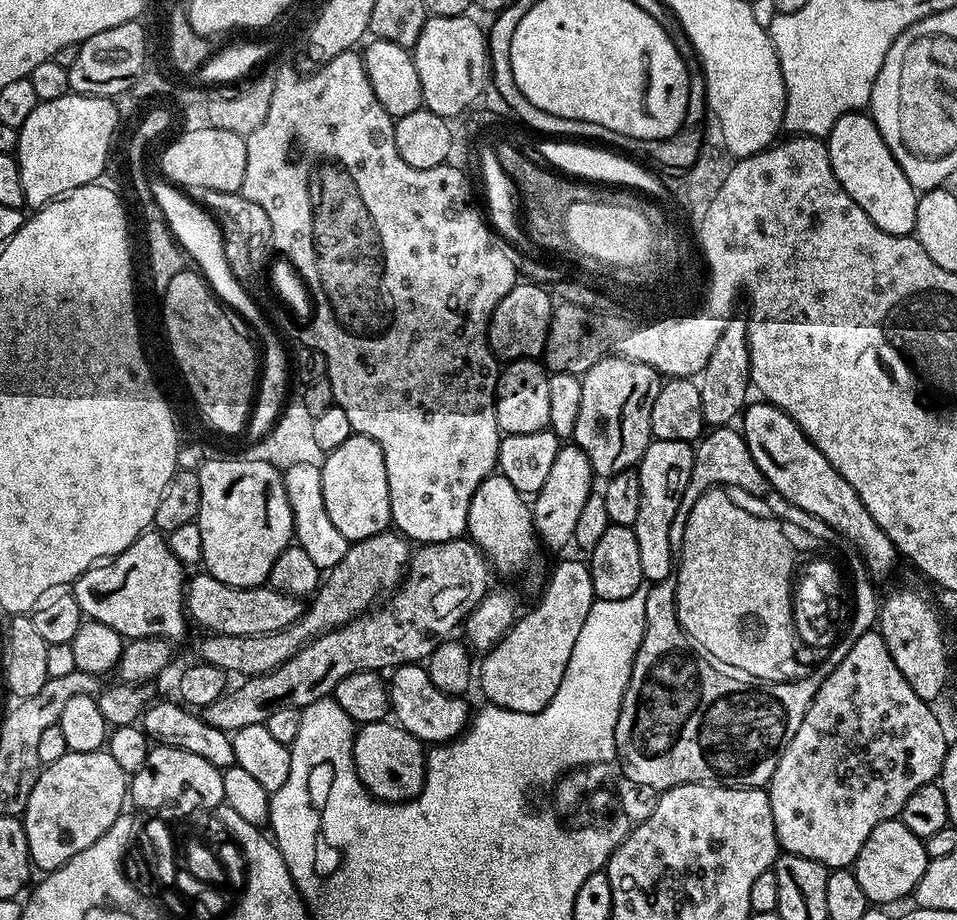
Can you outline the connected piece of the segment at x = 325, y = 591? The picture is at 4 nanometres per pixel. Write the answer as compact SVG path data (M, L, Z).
M395 530L349 543L342 562L338 562L338 566L334 566L323 577L320 587L311 597L312 605L309 603L293 624L262 636L205 635L205 640L200 644L199 659L205 664L218 666L223 672L237 672L240 678L266 674L298 654L298 650L305 648L311 640L318 639L330 630L341 628L351 620L357 620L381 598L401 587L412 554L409 541Z

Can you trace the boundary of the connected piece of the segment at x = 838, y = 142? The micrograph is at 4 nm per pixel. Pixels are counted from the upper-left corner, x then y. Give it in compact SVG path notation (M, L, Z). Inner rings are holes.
M867 111L842 114L842 118L838 118L838 122L834 122L834 126L828 132L826 143L834 178L838 178L842 190L846 190L846 194L850 194L850 198L854 198L854 202L858 202L858 206L866 210L868 217L882 231L895 236L913 235L916 231L918 189L912 185L910 178L906 178L906 174L902 174L902 166L898 166L894 154L890 154L890 146L886 146L882 134L878 134L878 126L873 122L871 115Z

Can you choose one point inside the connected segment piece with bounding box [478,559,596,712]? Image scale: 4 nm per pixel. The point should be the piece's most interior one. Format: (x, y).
(523, 670)

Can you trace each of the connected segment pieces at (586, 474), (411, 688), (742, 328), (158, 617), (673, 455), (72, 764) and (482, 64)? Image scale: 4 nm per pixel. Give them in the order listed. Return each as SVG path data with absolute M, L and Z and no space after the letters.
M574 442L565 443L554 457L550 475L542 490L535 493L531 501L532 521L536 527L536 534L541 545L548 548L564 548L574 541L574 525L582 514L582 506L586 506L586 498L594 495L592 488L594 473L590 466L590 458L586 458L584 451Z
M423 663L401 664L400 667L391 669L387 685L390 712L395 723L425 745L447 744L449 740L455 740L461 735L470 723L467 699L448 696L438 690L438 686L430 682L430 674Z
M734 314L725 321L723 332L714 346L710 360L701 372L698 383L702 394L703 420L707 427L724 426L741 415L751 389L748 321L743 315Z
M155 530L143 532L129 548L122 550L110 562L101 562L84 571L71 585L71 592L76 595L76 601L81 613L89 620L97 620L110 630L114 630L122 638L128 640L149 640L158 638L175 642L184 636L186 625L186 609L184 607L184 590L186 587L185 565L171 552L167 539Z
M653 439L640 459L638 471L642 486L642 506L638 506L638 518L634 525L638 538L638 554L642 561L645 581L664 580L674 572L674 553L671 550L671 524L678 512L679 503L686 493L694 470L696 449L687 440Z
M106 750L69 752L41 771L22 819L29 857L37 869L60 868L86 846L94 846L125 811L130 780Z
M429 16L427 22L422 26L422 34L418 34L418 42L416 47L411 49L412 61L418 70L418 82L422 82L422 98L424 99L423 107L429 108L434 114L445 118L453 118L452 116L463 117L477 103L475 101L480 96L484 84L486 88L486 77L489 75L489 56L488 46L486 43L486 33L480 30L465 16Z

